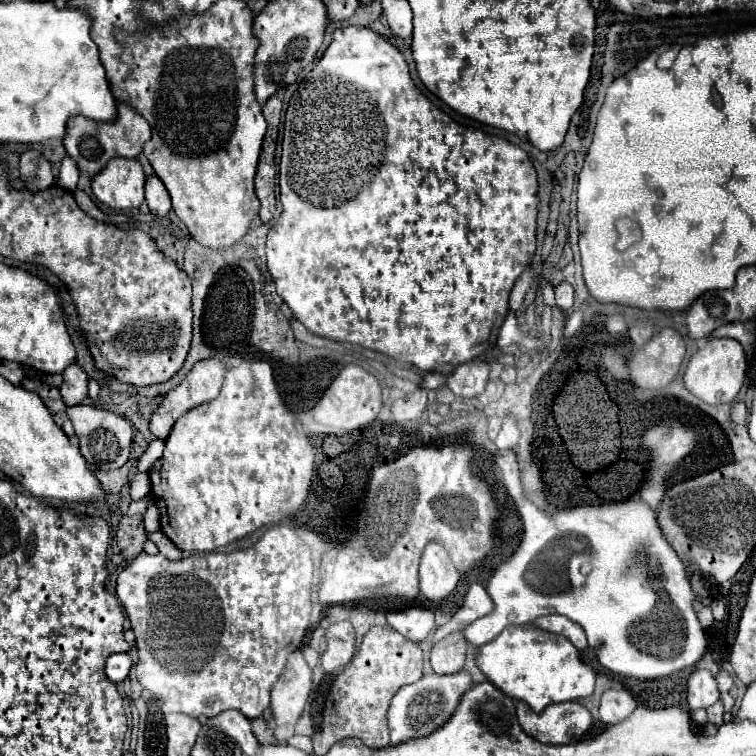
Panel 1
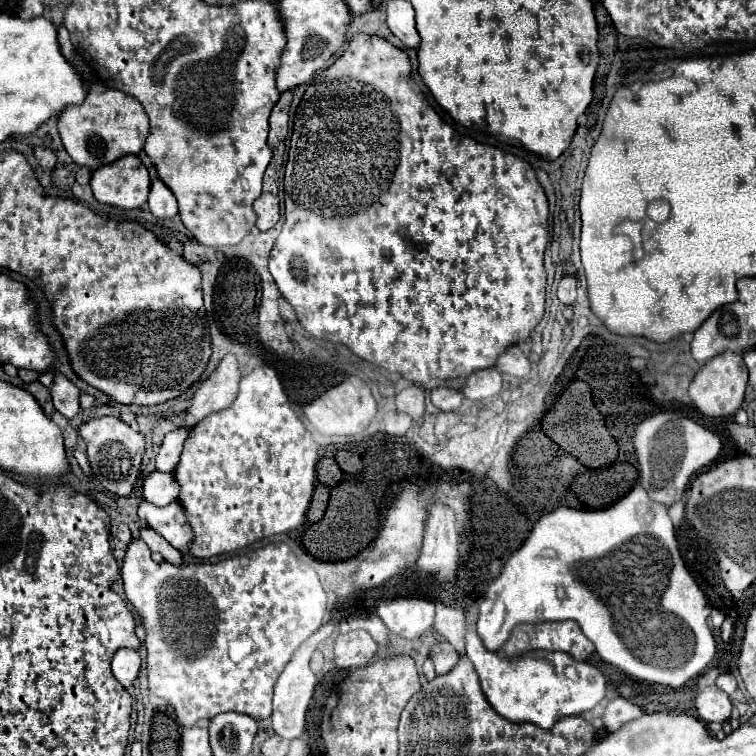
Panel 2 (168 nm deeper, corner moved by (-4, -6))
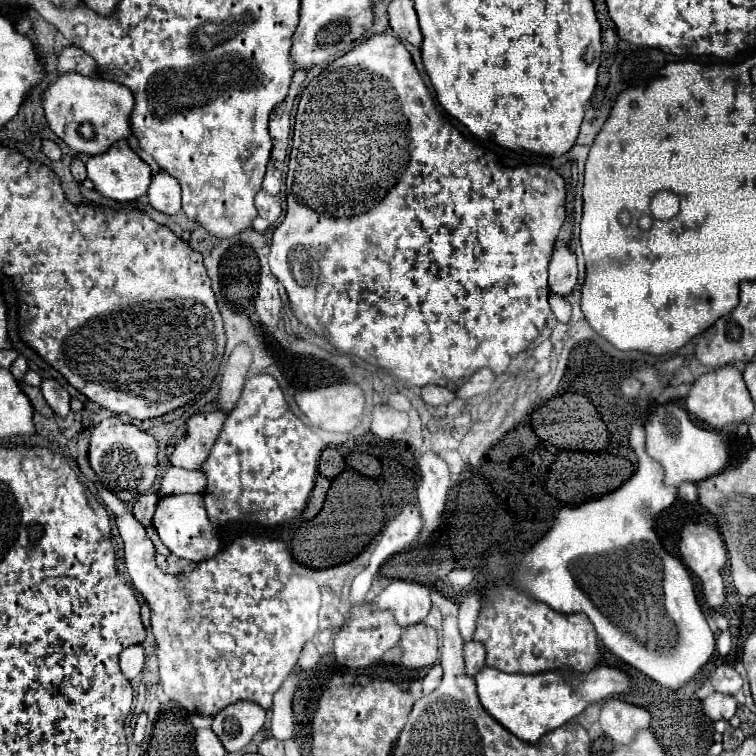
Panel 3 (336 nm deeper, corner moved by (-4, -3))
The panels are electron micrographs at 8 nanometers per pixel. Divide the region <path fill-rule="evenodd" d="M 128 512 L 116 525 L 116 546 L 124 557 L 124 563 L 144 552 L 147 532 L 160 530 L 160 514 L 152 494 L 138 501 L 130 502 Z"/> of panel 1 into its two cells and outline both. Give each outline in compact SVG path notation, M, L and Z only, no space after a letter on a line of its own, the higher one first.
M148 494L149 503L144 514L144 527L147 532L156 532L160 530L160 514L156 502L153 501L152 494Z
M145 497L138 501L130 502L128 512L116 525L115 531L116 546L124 557L124 563L135 559L136 556L144 552L144 544L147 541L147 531L144 527L144 514L149 503L149 498Z

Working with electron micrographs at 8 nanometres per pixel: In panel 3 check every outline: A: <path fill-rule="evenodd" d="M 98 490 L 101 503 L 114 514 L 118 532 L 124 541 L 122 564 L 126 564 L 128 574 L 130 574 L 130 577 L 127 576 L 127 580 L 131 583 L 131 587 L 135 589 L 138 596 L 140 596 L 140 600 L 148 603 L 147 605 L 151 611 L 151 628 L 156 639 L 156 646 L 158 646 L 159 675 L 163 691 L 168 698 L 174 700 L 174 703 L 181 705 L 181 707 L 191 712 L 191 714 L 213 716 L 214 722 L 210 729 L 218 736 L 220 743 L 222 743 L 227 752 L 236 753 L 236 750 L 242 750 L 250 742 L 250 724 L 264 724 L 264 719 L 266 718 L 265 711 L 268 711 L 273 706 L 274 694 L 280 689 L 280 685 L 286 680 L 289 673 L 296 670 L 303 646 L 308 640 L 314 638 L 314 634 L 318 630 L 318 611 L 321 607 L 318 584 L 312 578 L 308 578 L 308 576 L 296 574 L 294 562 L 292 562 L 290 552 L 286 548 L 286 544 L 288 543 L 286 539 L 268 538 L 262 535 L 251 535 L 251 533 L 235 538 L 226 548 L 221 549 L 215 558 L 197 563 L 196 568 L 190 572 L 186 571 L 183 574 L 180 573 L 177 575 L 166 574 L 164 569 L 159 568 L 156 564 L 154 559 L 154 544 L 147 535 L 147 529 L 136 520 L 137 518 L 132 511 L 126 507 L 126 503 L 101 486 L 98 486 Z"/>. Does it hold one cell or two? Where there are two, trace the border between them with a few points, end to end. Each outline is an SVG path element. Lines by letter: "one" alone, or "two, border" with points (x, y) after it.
A: two, border (264, 711), (253, 701), (241, 699), (220, 709), (213, 716)

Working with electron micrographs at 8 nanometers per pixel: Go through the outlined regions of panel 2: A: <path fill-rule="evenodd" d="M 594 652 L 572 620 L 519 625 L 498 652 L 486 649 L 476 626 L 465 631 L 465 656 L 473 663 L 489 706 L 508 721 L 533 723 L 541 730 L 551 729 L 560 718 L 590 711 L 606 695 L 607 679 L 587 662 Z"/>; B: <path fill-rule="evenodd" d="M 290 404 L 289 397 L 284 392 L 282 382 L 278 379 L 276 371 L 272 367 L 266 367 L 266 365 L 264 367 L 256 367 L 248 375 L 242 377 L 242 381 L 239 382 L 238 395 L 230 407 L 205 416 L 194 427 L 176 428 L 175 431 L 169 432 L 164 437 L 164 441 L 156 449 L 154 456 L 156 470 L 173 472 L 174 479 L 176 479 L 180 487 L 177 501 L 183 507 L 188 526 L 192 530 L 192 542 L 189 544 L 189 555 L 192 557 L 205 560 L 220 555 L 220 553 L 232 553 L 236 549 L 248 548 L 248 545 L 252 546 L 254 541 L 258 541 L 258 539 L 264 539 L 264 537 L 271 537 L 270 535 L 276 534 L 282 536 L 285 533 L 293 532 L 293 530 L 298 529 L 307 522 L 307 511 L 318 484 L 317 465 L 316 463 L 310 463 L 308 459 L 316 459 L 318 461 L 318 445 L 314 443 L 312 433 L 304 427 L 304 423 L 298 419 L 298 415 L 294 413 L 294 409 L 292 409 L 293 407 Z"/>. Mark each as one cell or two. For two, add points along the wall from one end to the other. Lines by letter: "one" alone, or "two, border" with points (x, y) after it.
A: two, border (496, 652), (506, 657), (530, 649), (562, 650), (578, 660), (586, 660)
B: two, border (191, 428), (182, 445), (182, 450), (173, 471)

